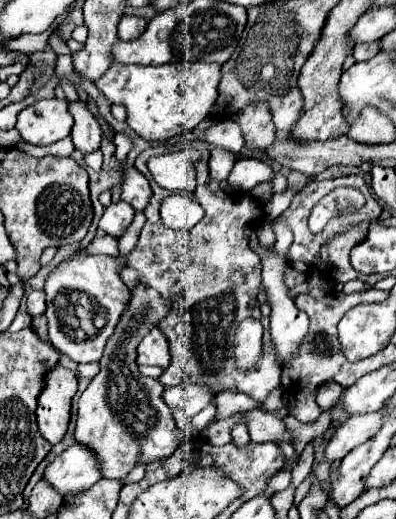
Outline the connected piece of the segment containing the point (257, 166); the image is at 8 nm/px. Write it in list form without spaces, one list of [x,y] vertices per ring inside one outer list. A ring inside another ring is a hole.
[[[242,157],[236,161],[228,183],[232,189],[240,189],[240,191],[248,191],[258,183],[270,181],[272,179],[272,167],[260,159],[254,157]]]

